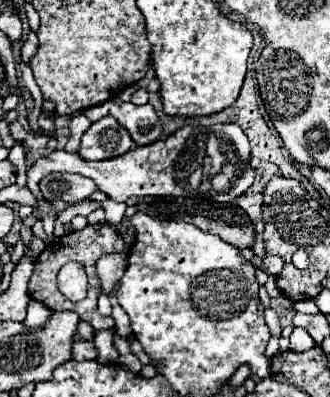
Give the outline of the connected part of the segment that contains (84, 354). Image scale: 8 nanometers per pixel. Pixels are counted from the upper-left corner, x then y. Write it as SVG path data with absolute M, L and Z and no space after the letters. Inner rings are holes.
M76 340L72 344L72 354L74 354L74 360L94 360L96 358L96 348L92 342L86 342L86 340Z

